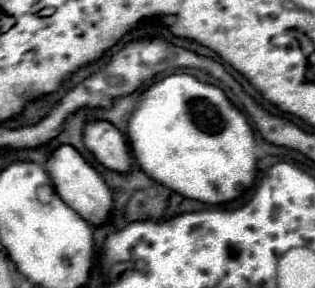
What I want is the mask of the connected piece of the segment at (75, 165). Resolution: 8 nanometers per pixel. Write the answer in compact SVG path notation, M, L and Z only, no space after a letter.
M62 145L54 151L54 155L48 159L46 163L54 189L58 191L58 195L62 197L62 201L72 207L78 215L82 215L82 219L86 219L92 227L100 227L110 219L110 211L112 211L112 193L108 189L108 185L104 183L104 179L98 175L96 169L92 169L84 157L70 145Z

